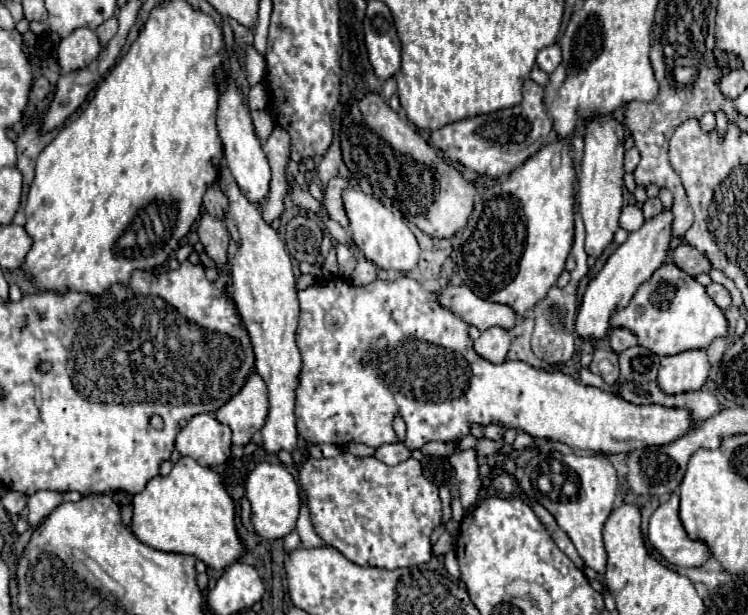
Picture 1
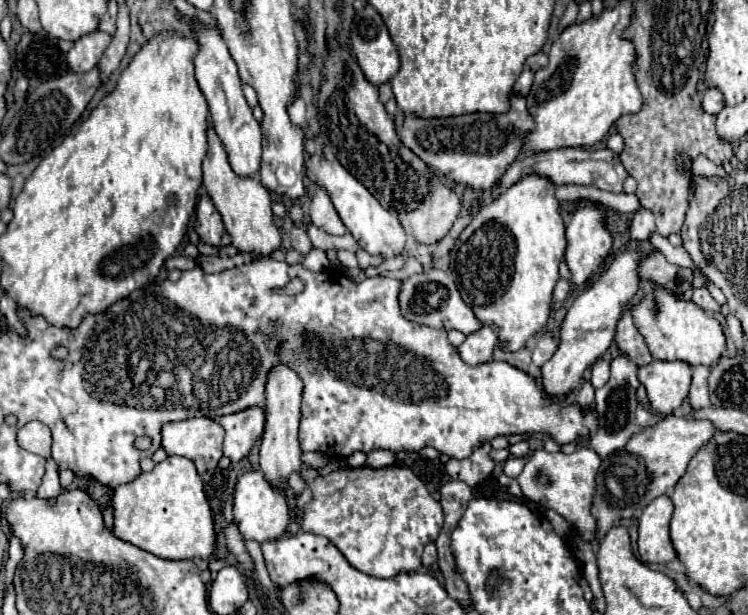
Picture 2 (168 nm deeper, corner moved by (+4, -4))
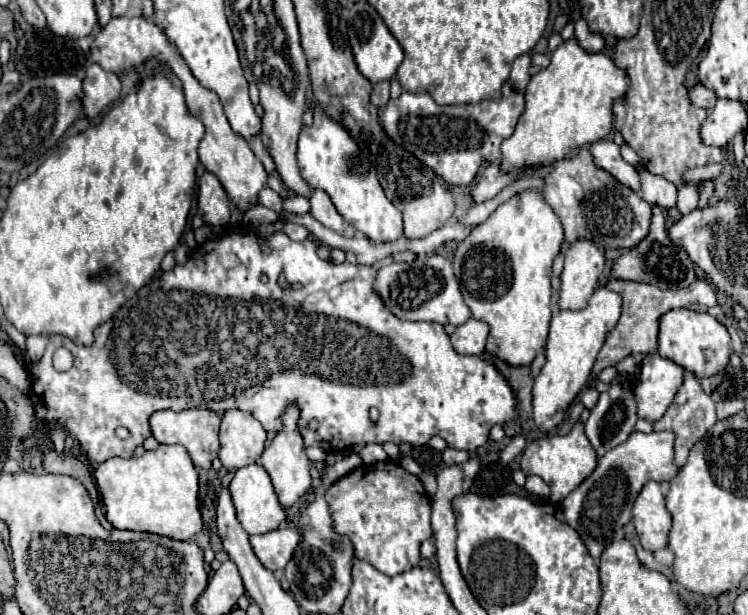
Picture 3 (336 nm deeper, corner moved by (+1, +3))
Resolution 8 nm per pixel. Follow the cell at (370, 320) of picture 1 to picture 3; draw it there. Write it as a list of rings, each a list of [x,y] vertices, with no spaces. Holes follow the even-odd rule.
[[[231,230],[229,234],[217,238],[217,240],[209,240],[205,244],[201,244],[195,252],[191,252],[189,260],[183,266],[175,266],[173,270],[164,272],[161,276],[161,296],[147,296],[147,292],[143,294],[145,298],[145,306],[147,310],[133,310],[133,302],[127,300],[127,304],[123,308],[119,308],[119,312],[103,322],[101,326],[95,328],[95,342],[91,346],[77,346],[73,340],[69,338],[51,338],[43,356],[35,362],[27,362],[25,370],[27,376],[31,378],[31,394],[33,394],[33,404],[35,400],[41,404],[35,410],[35,424],[33,424],[33,432],[25,438],[21,438],[21,450],[23,450],[23,458],[29,460],[29,450],[37,450],[37,446],[45,446],[45,448],[53,448],[53,440],[49,434],[49,426],[51,424],[59,424],[61,430],[65,432],[65,436],[71,436],[89,456],[91,462],[105,462],[113,456],[119,458],[131,458],[135,448],[141,446],[145,442],[145,438],[151,436],[151,426],[149,426],[149,418],[155,410],[187,410],[187,408],[207,408],[213,412],[225,412],[231,408],[239,408],[239,410],[249,410],[261,424],[265,430],[277,432],[281,430],[281,412],[287,406],[287,402],[295,402],[301,410],[301,418],[299,418],[299,432],[305,440],[305,446],[319,446],[325,452],[345,452],[355,444],[383,444],[383,442],[393,442],[393,444],[413,444],[413,446],[425,446],[433,436],[441,436],[443,440],[447,440],[447,444],[455,450],[465,450],[469,454],[473,454],[475,450],[479,450],[487,440],[489,440],[489,430],[495,424],[507,424],[517,420],[519,416],[519,400],[515,396],[513,386],[509,384],[509,380],[495,368],[495,364],[491,360],[485,360],[481,356],[463,356],[457,354],[455,348],[451,346],[451,340],[447,336],[447,332],[443,330],[441,324],[433,324],[433,322],[407,322],[397,318],[381,300],[381,296],[375,292],[375,278],[377,278],[377,270],[373,266],[361,266],[361,264],[333,264],[333,262],[325,262],[317,256],[315,252],[315,244],[305,240],[305,242],[293,242],[291,238],[287,238],[285,234],[277,232],[269,238],[269,252],[265,254],[261,250],[259,238],[255,234],[243,232],[239,230]],[[285,276],[285,282],[291,286],[289,290],[279,286],[279,278]],[[59,346],[67,346],[73,352],[73,368],[67,372],[57,372],[51,364],[51,356],[55,352],[55,348]],[[377,408],[379,410],[379,422],[371,424],[369,420],[369,410]],[[317,420],[319,428],[317,430],[309,430],[309,422]],[[119,426],[125,426],[131,432],[129,440],[121,440],[117,438],[115,430]]]

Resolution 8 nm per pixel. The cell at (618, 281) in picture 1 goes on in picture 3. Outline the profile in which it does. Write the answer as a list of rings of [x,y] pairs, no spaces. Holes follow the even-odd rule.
[[[607,286],[593,292],[587,306],[581,310],[561,310],[551,318],[551,330],[545,346],[547,362],[543,364],[533,386],[533,422],[539,430],[549,432],[557,428],[571,406],[573,398],[585,388],[595,358],[607,340],[607,334],[615,328],[621,316],[621,296]]]

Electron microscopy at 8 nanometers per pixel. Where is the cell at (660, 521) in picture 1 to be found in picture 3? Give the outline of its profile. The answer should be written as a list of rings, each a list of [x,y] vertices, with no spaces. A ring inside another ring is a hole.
[[[647,482],[647,486],[643,486],[633,506],[633,524],[645,550],[655,552],[667,546],[671,512],[667,510],[661,484]]]

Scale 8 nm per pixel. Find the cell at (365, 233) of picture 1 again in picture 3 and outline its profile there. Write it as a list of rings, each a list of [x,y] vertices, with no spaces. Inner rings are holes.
[[[317,106],[313,110],[313,126],[305,126],[299,136],[299,168],[301,176],[313,186],[321,188],[329,194],[335,208],[351,226],[355,226],[359,232],[363,232],[373,242],[395,242],[403,238],[403,220],[401,212],[387,200],[383,194],[383,188],[375,176],[373,166],[361,156],[359,146],[353,142],[353,138],[339,126],[339,122],[333,122],[323,114],[323,110]]]

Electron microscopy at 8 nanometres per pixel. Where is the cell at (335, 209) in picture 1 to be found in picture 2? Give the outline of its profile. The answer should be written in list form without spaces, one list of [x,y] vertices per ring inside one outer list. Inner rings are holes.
[[[318,189],[314,193],[312,203],[310,203],[310,217],[316,227],[320,227],[322,231],[326,231],[330,235],[344,235],[346,233],[346,227],[340,221],[338,213],[336,213],[336,209],[324,189]]]

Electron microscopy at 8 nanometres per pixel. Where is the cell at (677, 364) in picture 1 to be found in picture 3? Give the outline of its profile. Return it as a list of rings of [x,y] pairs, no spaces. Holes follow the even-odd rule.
[[[659,354],[645,356],[635,388],[635,398],[639,402],[639,418],[657,422],[673,402],[677,390],[681,388],[683,374],[683,366],[675,364],[673,360],[661,358]]]

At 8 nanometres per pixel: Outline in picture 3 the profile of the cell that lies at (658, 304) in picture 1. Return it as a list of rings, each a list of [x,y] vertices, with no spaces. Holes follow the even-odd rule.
[[[675,308],[659,318],[659,356],[669,358],[685,370],[695,372],[697,378],[703,378],[717,374],[723,370],[723,366],[729,364],[731,338],[727,328],[717,318],[689,308]]]

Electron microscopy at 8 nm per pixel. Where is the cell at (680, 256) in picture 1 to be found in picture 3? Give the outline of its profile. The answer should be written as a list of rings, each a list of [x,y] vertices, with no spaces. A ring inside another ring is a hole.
[[[653,214],[649,236],[643,242],[639,242],[633,250],[623,252],[615,260],[611,276],[619,278],[619,280],[653,284],[653,286],[659,286],[661,290],[681,290],[681,288],[691,286],[697,280],[695,264],[691,262],[687,250],[683,250],[683,246],[675,244],[669,238],[669,232],[665,230],[665,216],[663,214]]]

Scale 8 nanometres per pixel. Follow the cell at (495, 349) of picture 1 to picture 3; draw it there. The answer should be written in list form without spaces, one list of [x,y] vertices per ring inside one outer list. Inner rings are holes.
[[[469,318],[465,324],[457,326],[451,336],[451,344],[459,354],[483,354],[489,336],[489,326],[481,320]]]

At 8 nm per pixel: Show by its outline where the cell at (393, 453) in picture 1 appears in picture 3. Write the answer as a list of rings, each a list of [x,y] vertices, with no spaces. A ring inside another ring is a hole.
[[[367,444],[361,450],[359,456],[363,458],[365,464],[375,464],[375,462],[385,462],[387,460],[387,454],[385,454],[385,450],[383,450],[381,444]]]

